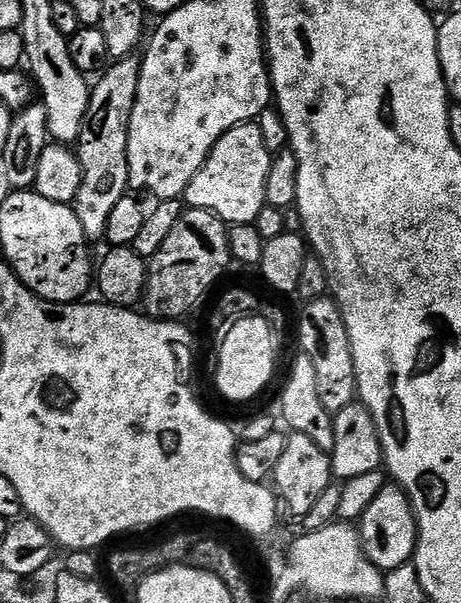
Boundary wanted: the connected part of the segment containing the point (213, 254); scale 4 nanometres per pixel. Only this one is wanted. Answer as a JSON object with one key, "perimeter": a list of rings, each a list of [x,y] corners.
{"perimeter":[[[189,207],[182,210],[179,221],[159,253],[147,261],[149,275],[145,279],[143,311],[150,319],[181,321],[205,299],[205,294],[221,279],[221,274],[231,267],[229,254],[229,227],[214,211]]]}

